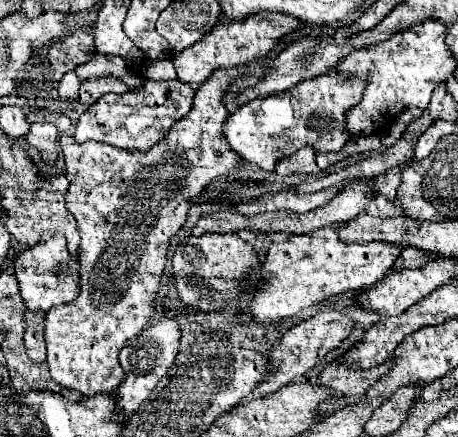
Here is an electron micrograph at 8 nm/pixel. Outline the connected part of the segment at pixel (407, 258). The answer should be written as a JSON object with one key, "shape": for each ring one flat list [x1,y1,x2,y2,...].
{"shape":[[402,248,400,254,400,262,396,262,394,270,404,270,404,268,420,268,426,262,434,260,432,256,428,256,424,250,416,250,416,248]]}

